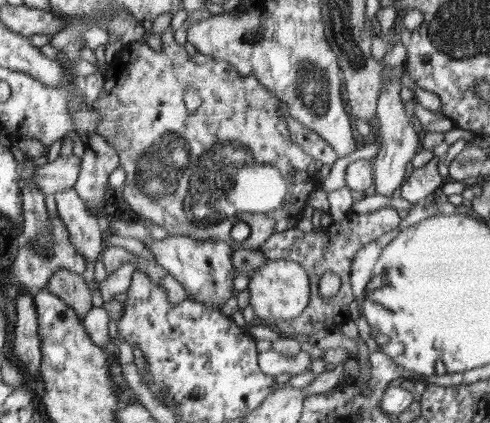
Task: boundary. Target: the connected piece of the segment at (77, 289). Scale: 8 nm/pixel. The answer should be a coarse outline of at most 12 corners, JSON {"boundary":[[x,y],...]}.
{"boundary":[[59,269],[47,288],[81,315],[93,309],[92,291],[82,275]]}

